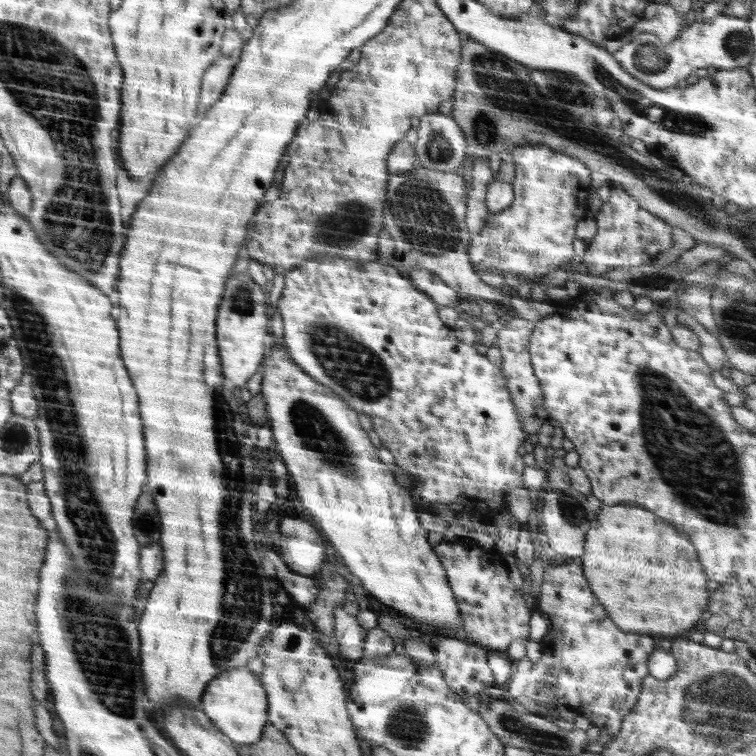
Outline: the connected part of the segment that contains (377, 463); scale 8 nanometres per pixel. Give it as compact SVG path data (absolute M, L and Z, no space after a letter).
M274 343L270 345L270 353L266 357L266 361L262 362L262 387L261 392L266 402L267 420L270 422L272 434L274 434L274 441L276 448L284 460L284 464L288 466L288 472L292 476L292 480L296 482L296 490L300 496L300 508L310 512L310 517L314 522L318 522L316 526L320 529L322 534L328 540L330 545L338 552L339 558L344 568L348 570L356 578L356 581L363 587L368 595L372 595L374 599L382 604L386 604L390 609L394 608L400 611L402 618L410 618L409 621L415 620L420 624L434 626L435 628L442 628L444 634L460 634L463 636L462 618L458 613L456 600L454 594L446 580L446 572L442 563L438 560L436 552L434 552L434 542L430 542L430 530L426 530L420 525L420 512L422 512L422 502L418 502L418 494L414 494L412 490L404 482L400 480L399 474L394 473L394 466L390 466L390 462L382 462L382 450L378 446L374 446L374 434L370 434L370 430L366 430L366 426L362 426L362 411L350 408L346 401L340 396L336 396L330 388L322 385L321 382L316 381L312 375L306 373L300 365L296 365L290 354L286 352L285 343Z

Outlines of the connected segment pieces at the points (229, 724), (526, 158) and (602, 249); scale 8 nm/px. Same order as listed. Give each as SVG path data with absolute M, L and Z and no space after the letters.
M250 666L236 667L214 677L202 695L200 707L236 745L260 741L266 726L270 725L269 691L262 683L262 673L255 674Z
M526 145L516 147L510 151L514 168L516 170L513 185L514 200L512 204L502 212L486 216L484 228L478 234L474 234L473 244L470 246L470 258L479 272L486 270L504 274L511 272L518 276L526 276L534 282L539 282L540 276L546 272L554 272L558 266L568 263L574 254L572 242L574 242L576 224L580 220L591 218L590 194L594 194L594 170L578 158L572 158L568 154L554 152L546 145Z
M611 186L611 193L606 202L603 202L598 215L594 217L597 224L596 235L587 241L587 247L582 264L588 268L590 274L602 276L604 272L612 271L622 267L638 267L650 265L652 260L662 254L662 252L672 247L672 226L665 219L661 219L652 211L646 210L640 206L640 202L623 189L623 186Z

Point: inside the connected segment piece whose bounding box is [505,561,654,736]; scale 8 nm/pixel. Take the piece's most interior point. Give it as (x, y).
(599, 670)

